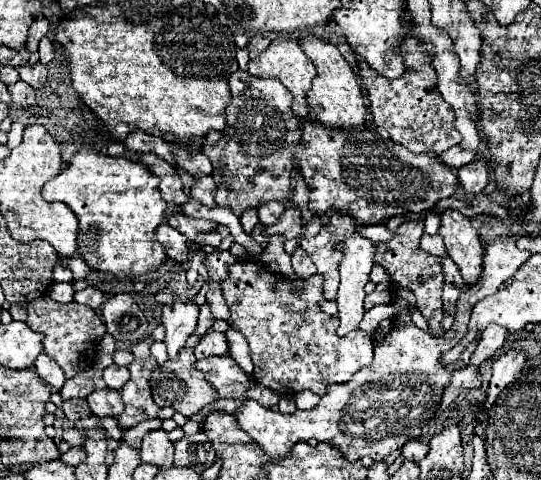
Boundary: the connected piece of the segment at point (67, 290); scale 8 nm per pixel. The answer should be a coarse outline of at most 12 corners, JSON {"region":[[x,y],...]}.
{"region":[[53,283],[51,299],[71,303],[73,283]]}

